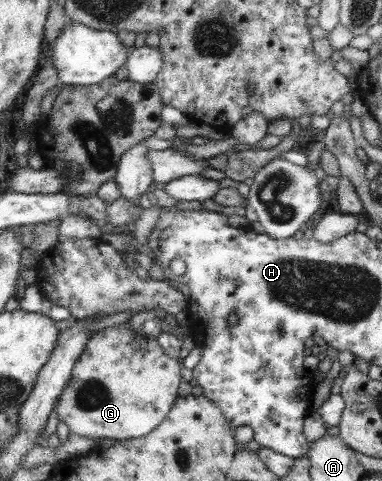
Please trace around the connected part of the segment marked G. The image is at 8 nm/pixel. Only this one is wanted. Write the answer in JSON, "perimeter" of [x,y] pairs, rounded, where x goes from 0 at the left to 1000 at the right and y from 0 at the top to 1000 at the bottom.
{"perimeter":[[[332,669],[267,682],[236,696],[212,742],[194,755],[181,794],[152,821],[144,863],[191,904],[243,915],[301,911],[301,917],[374,909],[435,869],[466,827],[463,800],[474,792],[469,767],[474,759],[416,726],[406,703],[348,690]]]}

